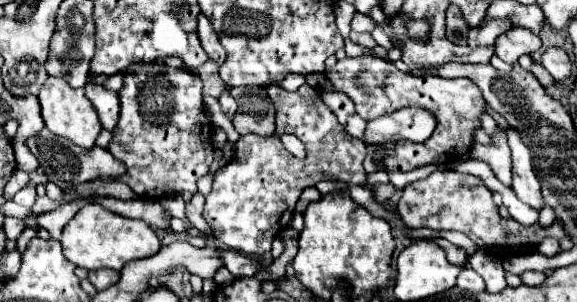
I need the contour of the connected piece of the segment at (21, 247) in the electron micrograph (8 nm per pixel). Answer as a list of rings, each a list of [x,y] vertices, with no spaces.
[[[34,227],[25,229],[16,240],[16,248],[23,253],[27,247],[27,244],[32,238],[37,237],[38,228]]]

